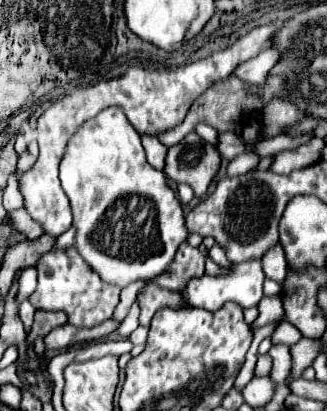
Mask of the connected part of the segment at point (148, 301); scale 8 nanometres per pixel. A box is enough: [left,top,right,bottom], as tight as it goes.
[138,284,180,326]

